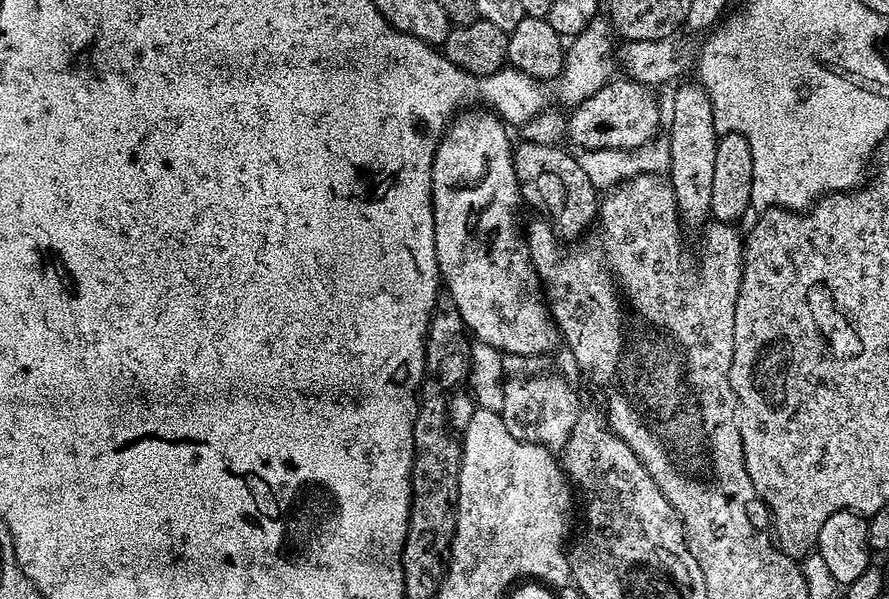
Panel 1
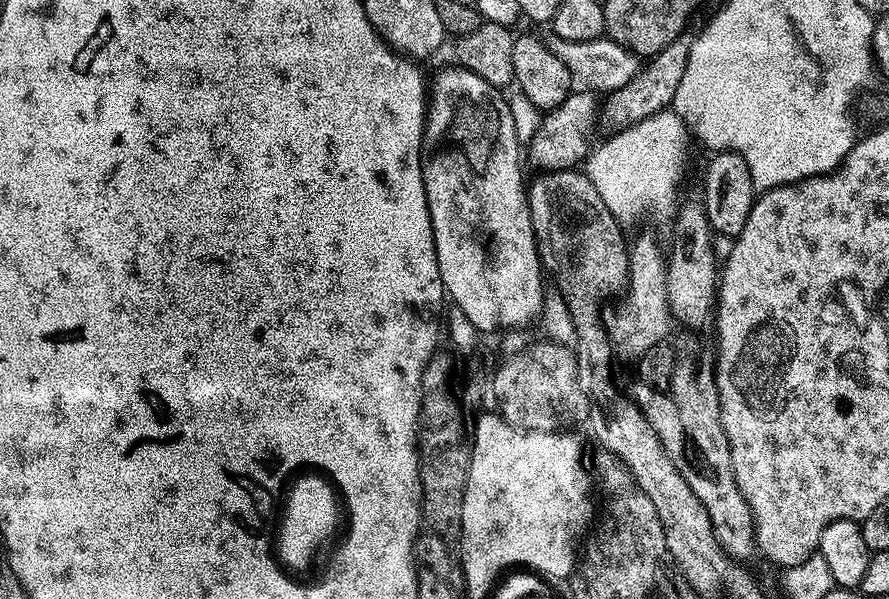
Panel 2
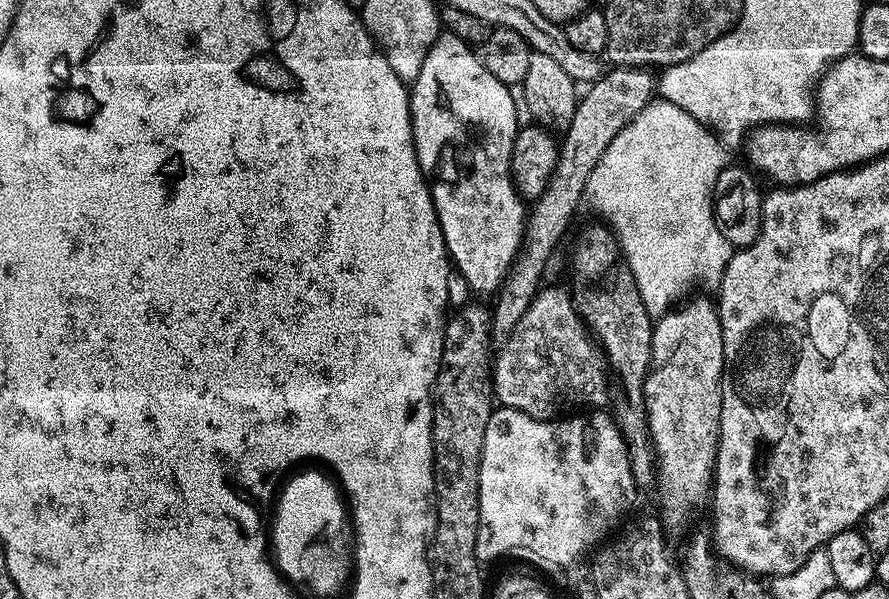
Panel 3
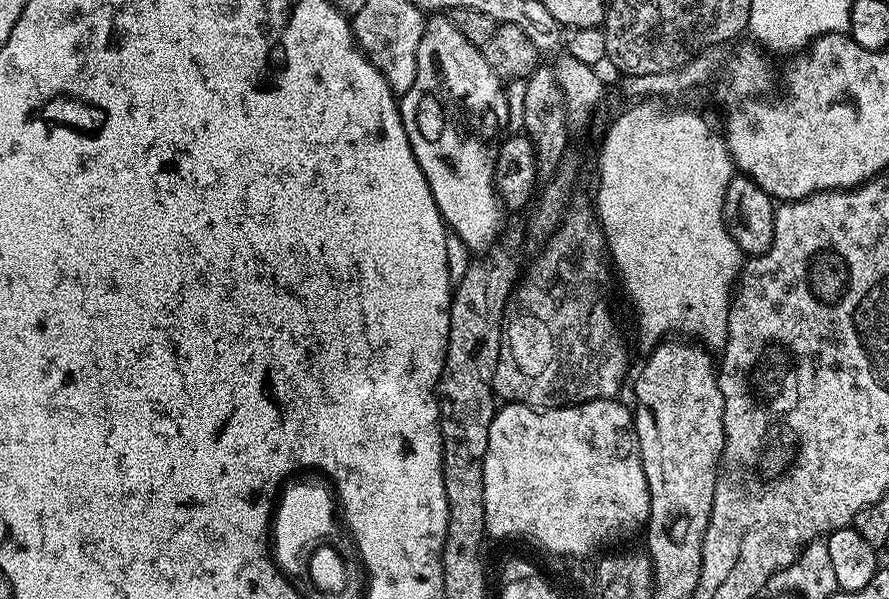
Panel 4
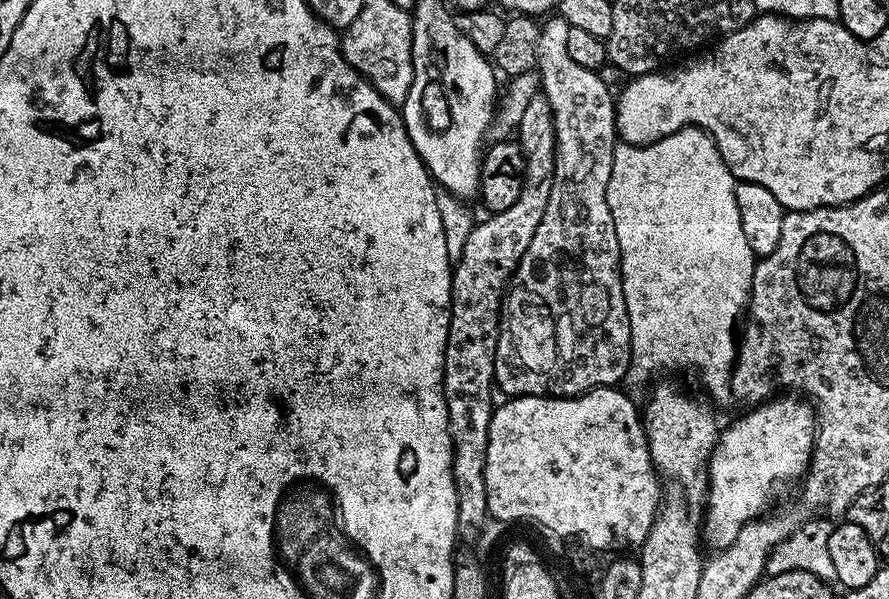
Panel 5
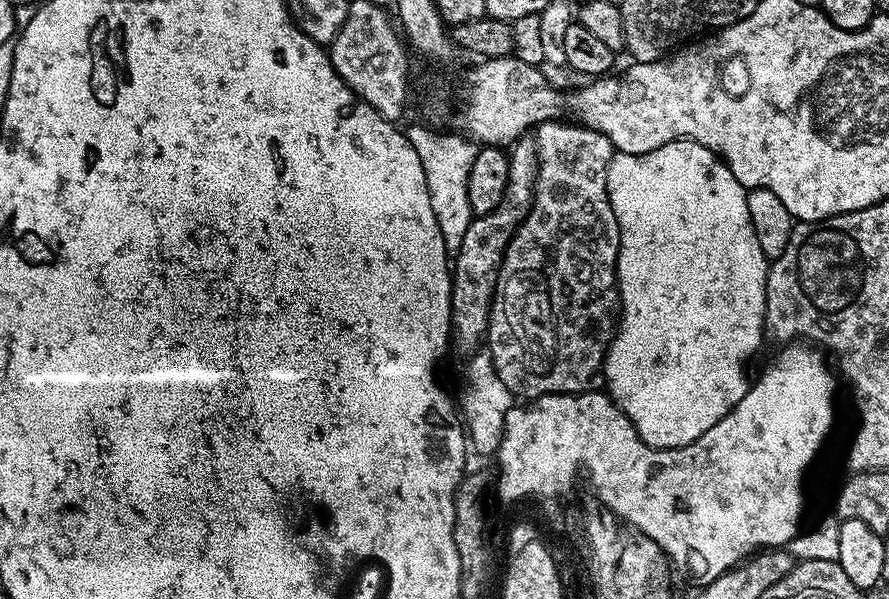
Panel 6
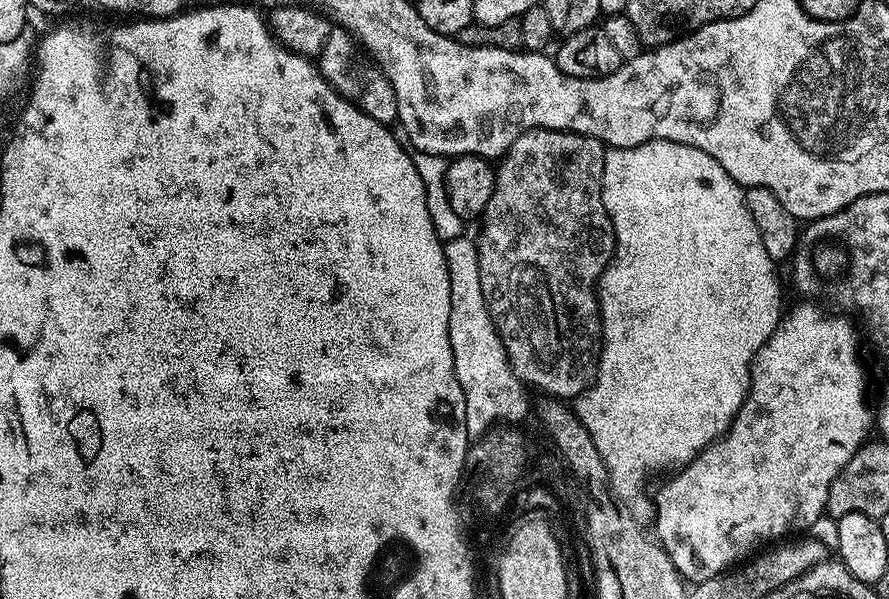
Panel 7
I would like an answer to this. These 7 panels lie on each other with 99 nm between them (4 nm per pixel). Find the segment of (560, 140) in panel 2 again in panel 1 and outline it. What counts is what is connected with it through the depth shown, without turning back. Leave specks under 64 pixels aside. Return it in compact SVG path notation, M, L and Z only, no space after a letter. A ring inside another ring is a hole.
M616 78L602 90L598 90L593 96L587 96L581 104L575 105L567 113L568 130L567 139L577 144L577 149L587 150L589 148L634 148L643 145L657 135L656 127L660 124L660 108L652 97L651 87L639 84L636 80L627 78Z

